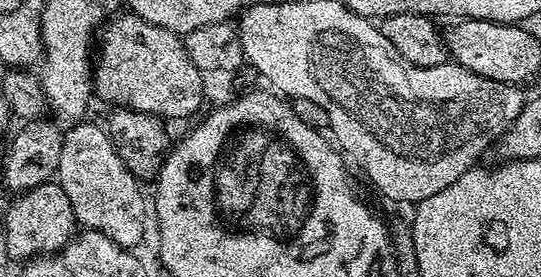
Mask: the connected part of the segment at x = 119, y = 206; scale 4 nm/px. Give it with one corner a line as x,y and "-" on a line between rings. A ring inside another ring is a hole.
89,121
74,123
64,131
63,148
60,149
55,175
56,181
66,193
67,200
71,201
72,211
75,212
80,227
98,231
125,249
135,248
147,228
147,202
141,190
142,183
123,164
108,131
102,125
99,127

